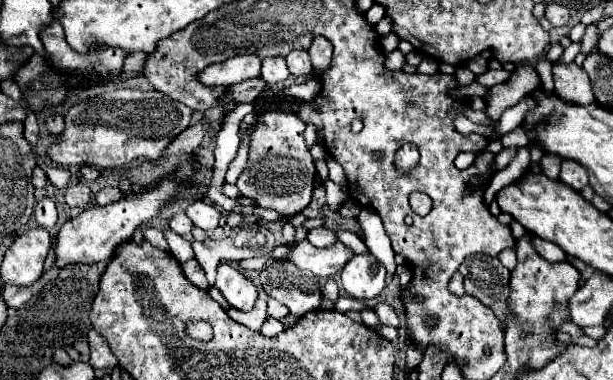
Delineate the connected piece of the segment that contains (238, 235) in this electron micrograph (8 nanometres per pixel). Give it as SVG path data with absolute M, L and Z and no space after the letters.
M242 223L232 229L230 237L222 241L204 241L192 243L194 257L198 259L200 267L206 271L206 278L210 286L216 280L216 269L220 261L242 261L248 257L266 257L274 251L276 237L264 223Z

